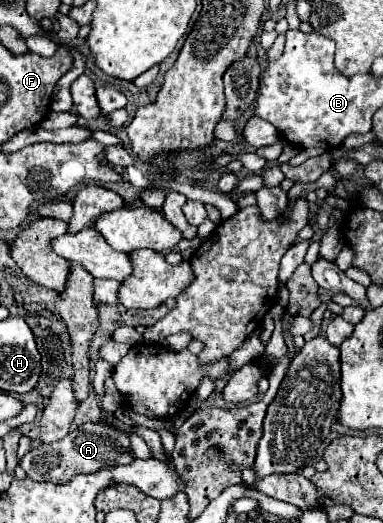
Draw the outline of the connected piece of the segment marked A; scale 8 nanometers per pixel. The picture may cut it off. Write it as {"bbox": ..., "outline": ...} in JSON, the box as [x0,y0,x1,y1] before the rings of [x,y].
{"bbox":[21,423,135,483],"outline":[[[85,423],[73,427],[63,439],[55,443],[43,443],[31,449],[23,459],[21,467],[35,481],[51,481],[51,483],[69,483],[73,475],[91,475],[93,471],[101,471],[103,467],[117,467],[135,461],[131,455],[129,433],[117,429],[107,423]]]}

